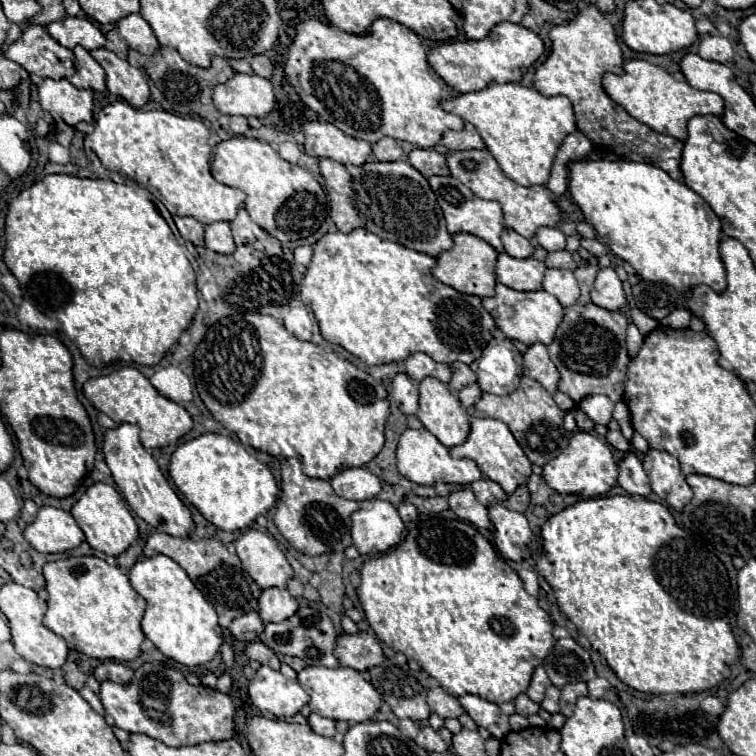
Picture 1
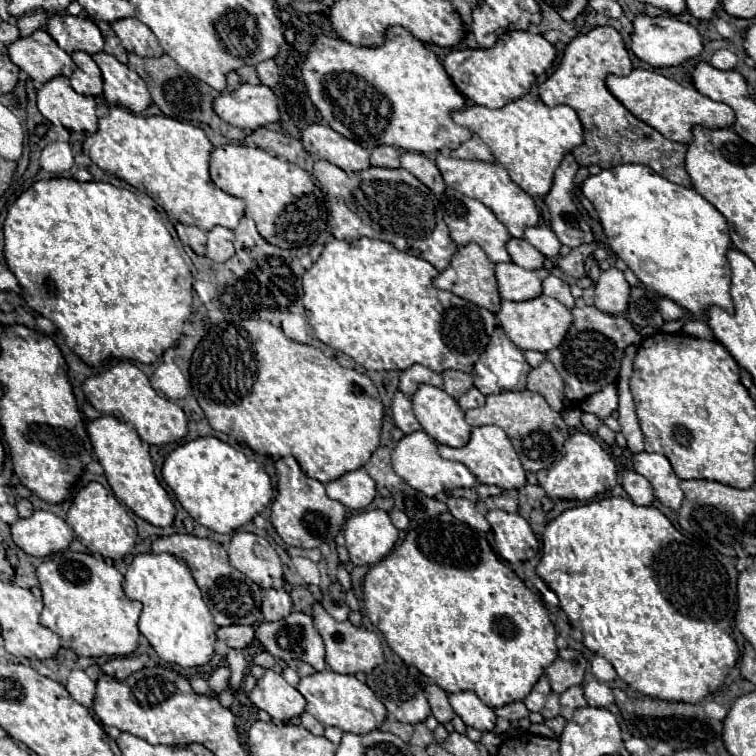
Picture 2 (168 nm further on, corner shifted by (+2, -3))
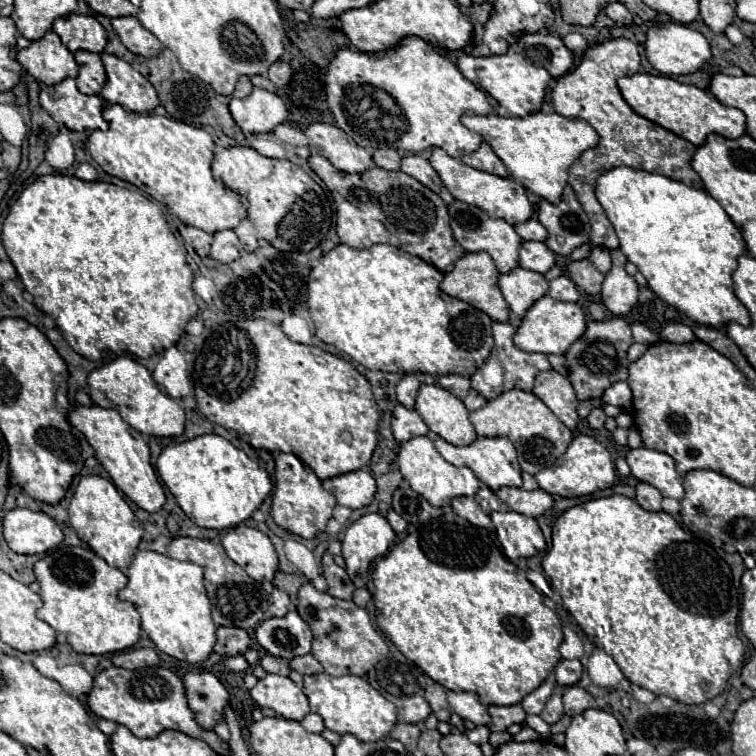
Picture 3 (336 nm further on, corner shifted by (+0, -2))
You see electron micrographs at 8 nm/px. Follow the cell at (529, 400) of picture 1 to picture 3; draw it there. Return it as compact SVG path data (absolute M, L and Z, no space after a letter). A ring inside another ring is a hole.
M521 389L503 391L499 397L487 401L485 407L471 411L469 421L473 423L477 435L509 437L519 453L521 469L531 475L551 467L555 463L555 459L565 453L565 449L569 447L569 443L573 439L571 429L565 427L565 423L561 423L539 397L535 397L529 391L521 391Z

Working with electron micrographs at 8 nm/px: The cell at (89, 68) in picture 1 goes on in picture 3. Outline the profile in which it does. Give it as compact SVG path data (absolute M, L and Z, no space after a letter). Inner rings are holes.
M77 51L75 61L81 67L77 75L77 89L85 95L99 95L105 83L105 69L101 57L91 51Z

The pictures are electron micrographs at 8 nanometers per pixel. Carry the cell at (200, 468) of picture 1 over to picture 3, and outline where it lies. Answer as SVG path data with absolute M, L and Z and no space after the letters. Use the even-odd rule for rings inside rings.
M201 435L165 447L157 459L157 471L195 525L219 531L249 519L273 489L267 471L219 435Z

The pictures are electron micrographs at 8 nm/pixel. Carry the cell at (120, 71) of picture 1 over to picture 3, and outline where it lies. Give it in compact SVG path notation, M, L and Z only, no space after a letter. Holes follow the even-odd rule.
M101 53L101 59L107 71L107 81L101 89L105 101L117 103L135 113L147 113L159 105L153 85L129 63L109 53Z

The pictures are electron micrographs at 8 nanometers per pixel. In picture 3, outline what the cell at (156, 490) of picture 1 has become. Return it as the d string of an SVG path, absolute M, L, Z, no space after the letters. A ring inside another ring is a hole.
M77 405L69 413L69 423L87 437L89 445L95 449L99 463L105 467L105 471L109 473L111 481L115 483L115 487L119 491L123 491L143 511L157 513L163 509L165 493L151 467L149 447L137 429L129 427L129 423L125 423L115 409L103 409L97 405L93 405L93 407Z

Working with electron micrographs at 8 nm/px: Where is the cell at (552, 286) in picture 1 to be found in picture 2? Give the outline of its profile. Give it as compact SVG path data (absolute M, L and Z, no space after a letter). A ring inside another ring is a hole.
M549 274L543 282L543 294L545 296L551 296L551 298L557 298L561 304L565 304L567 308L573 308L575 306L575 298L571 296L571 290L569 290L569 284L563 282L561 278Z

